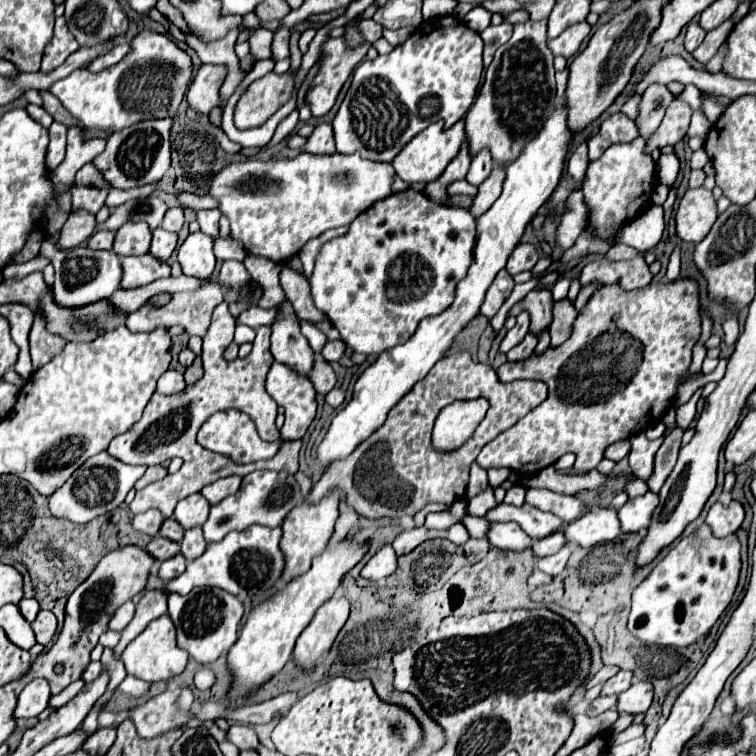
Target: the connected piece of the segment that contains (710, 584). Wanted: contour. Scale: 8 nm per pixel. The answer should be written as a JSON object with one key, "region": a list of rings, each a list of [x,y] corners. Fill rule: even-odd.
{"region":[[[702,523],[694,533],[682,537],[670,547],[668,555],[652,573],[634,589],[628,631],[650,645],[686,647],[708,635],[722,611],[732,601],[740,573],[738,535],[714,537],[712,529]]]}

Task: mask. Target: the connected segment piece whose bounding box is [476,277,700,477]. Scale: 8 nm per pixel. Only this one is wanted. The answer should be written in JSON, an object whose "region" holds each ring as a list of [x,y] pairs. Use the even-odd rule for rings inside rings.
{"region":[[[680,277],[670,283],[652,281],[648,287],[634,291],[620,289],[620,285],[598,287],[578,313],[572,325],[572,335],[562,345],[548,347],[542,355],[532,353],[526,361],[506,361],[498,367],[496,373],[503,383],[516,379],[536,379],[544,381],[550,391],[542,405],[532,409],[516,425],[484,445],[476,459],[478,465],[484,469],[508,467],[524,477],[530,477],[556,463],[562,455],[576,453],[573,469],[592,471],[604,459],[608,445],[660,423],[666,409],[672,407],[682,379],[688,377],[692,347],[700,337],[698,309],[698,281],[692,277]]]}

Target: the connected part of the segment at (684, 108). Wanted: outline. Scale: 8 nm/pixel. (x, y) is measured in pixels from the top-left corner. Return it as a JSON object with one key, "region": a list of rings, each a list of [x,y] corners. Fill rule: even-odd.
{"region":[[[680,101],[676,105],[670,105],[668,113],[664,115],[664,119],[660,123],[660,127],[646,141],[648,143],[648,153],[652,153],[652,149],[656,149],[656,147],[662,149],[666,145],[676,145],[678,141],[682,141],[686,137],[690,117],[692,117],[692,109],[688,105],[680,105]]]}

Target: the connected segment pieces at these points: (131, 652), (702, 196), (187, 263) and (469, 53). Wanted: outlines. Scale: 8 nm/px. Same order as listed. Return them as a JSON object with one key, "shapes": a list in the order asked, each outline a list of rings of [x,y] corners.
{"shapes":[[[[162,615],[156,621],[152,621],[136,639],[130,641],[130,645],[122,653],[122,661],[126,665],[128,675],[154,683],[154,681],[166,681],[174,675],[180,675],[186,667],[188,653],[184,653],[184,649],[176,645],[176,631],[170,617]]],[[[704,187],[688,189],[676,211],[676,233],[682,241],[698,243],[712,229],[718,217],[716,201]]],[[[200,231],[190,233],[178,251],[178,261],[182,265],[184,275],[202,277],[202,279],[210,277],[216,265],[212,247],[214,247],[214,237],[208,237]]],[[[452,15],[440,17],[440,19],[430,19],[424,21],[416,31],[406,39],[406,43],[394,47],[390,55],[378,55],[374,61],[362,61],[352,77],[352,83],[366,83],[372,77],[386,79],[390,89],[396,93],[400,103],[406,107],[408,115],[408,125],[396,137],[396,143],[392,147],[386,147],[382,151],[370,149],[364,145],[364,141],[356,141],[356,131],[352,127],[352,101],[356,101],[354,87],[348,91],[346,99],[342,101],[332,127],[334,127],[334,137],[336,137],[336,151],[338,153],[360,153],[364,159],[372,161],[392,161],[400,149],[422,129],[432,125],[438,119],[444,119],[446,125],[454,125],[458,119],[462,119],[470,105],[476,99],[480,77],[483,74],[483,49],[484,41],[480,33],[474,29],[466,27],[462,21],[458,21]]]]}

